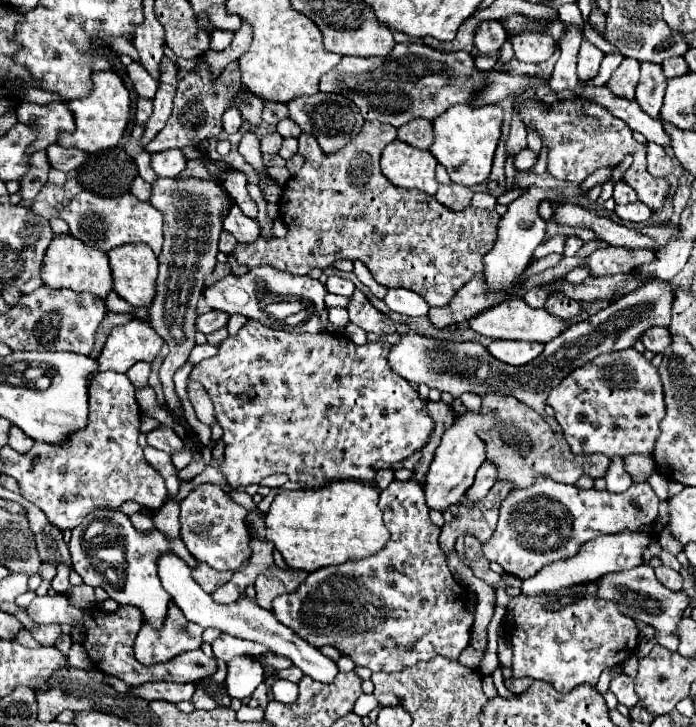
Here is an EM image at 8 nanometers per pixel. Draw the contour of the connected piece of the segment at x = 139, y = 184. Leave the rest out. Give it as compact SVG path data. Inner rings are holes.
M140 176L132 182L132 188L130 188L130 192L132 192L138 200L148 200L148 198L150 198L150 190L152 190L152 186L150 186L146 180L142 180Z

